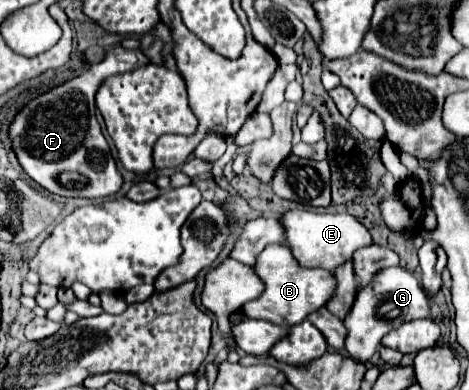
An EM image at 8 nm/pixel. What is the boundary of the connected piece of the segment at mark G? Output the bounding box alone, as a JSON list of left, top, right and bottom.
[345,266,431,362]

